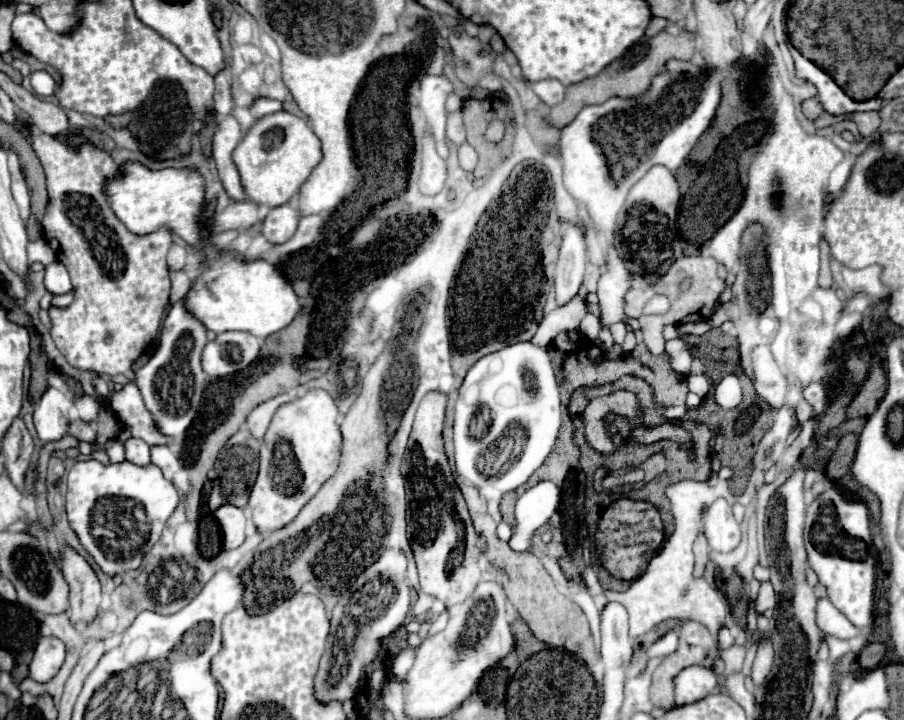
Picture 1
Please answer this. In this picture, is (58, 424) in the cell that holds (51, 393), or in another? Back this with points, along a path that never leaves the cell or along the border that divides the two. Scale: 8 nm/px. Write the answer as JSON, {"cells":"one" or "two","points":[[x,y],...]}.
{"cells":"one","points":[[53,409]]}

